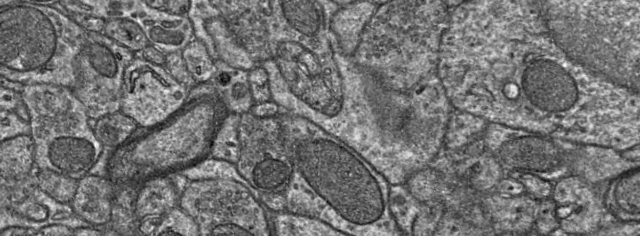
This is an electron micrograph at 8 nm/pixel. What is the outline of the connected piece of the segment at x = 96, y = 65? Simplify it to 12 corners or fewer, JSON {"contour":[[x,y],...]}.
{"contour":[[88,32],[72,90],[89,118],[120,111],[124,70],[135,56]]}

